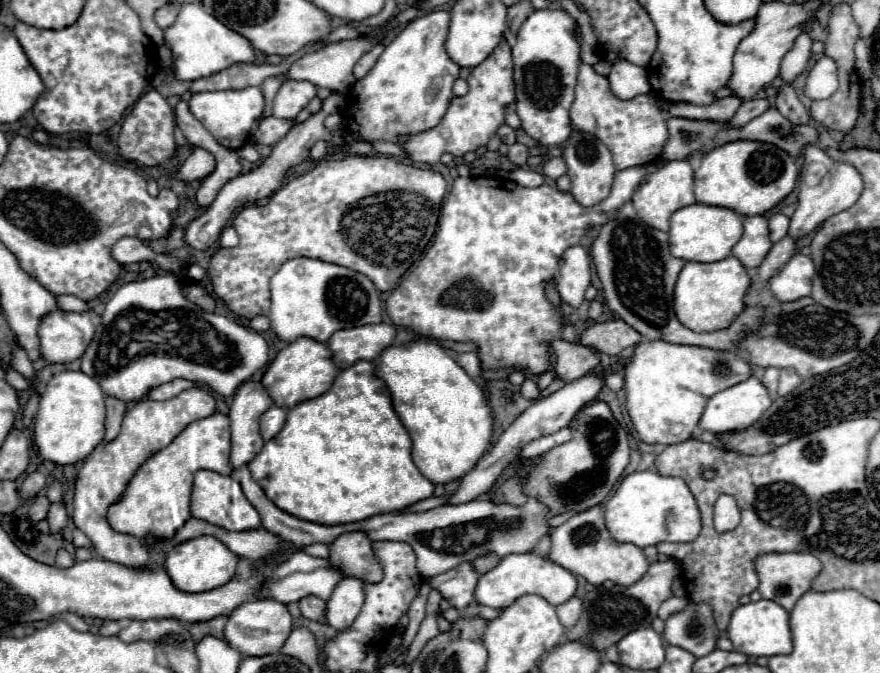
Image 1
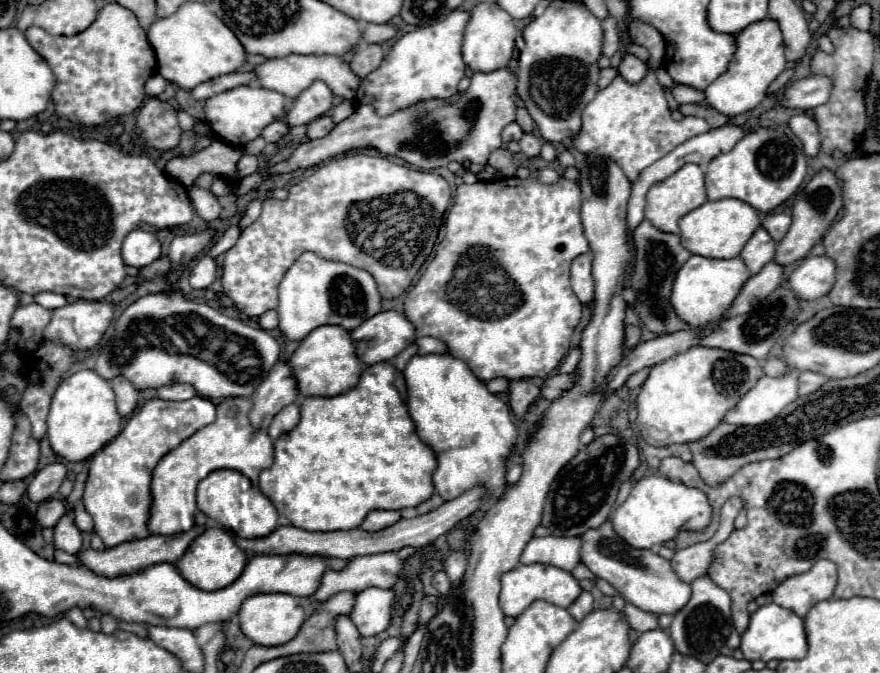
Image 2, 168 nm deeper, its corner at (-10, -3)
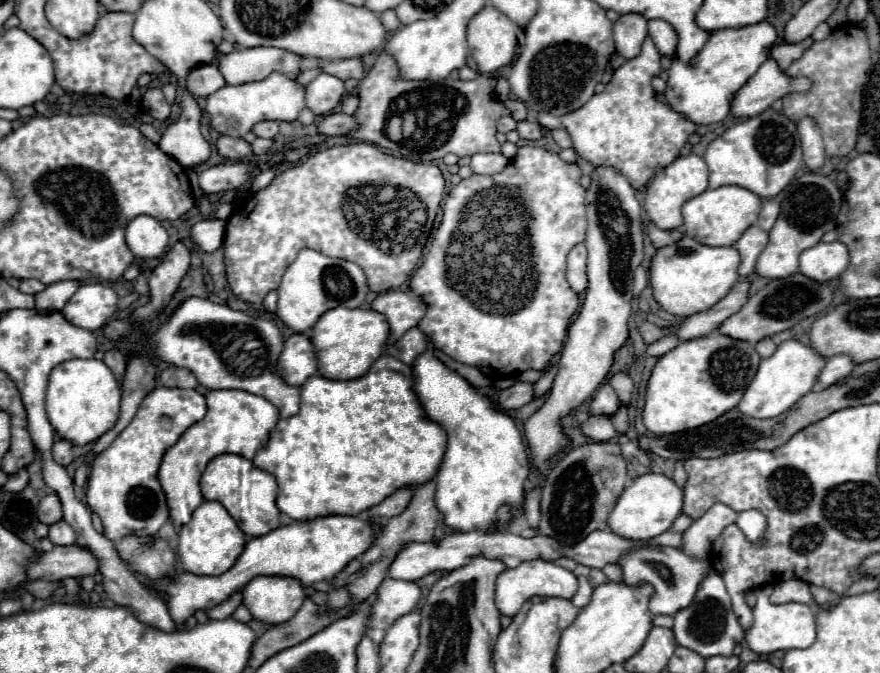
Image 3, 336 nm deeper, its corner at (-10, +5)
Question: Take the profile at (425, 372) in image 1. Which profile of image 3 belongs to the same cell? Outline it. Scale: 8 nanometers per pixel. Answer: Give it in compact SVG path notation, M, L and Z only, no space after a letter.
M429 348L425 354L421 354L413 364L413 380L415 380L415 392L427 412L427 416L433 422L439 422L449 438L445 458L439 466L439 472L435 476L437 492L435 492L435 506L443 514L445 526L457 530L457 532L501 532L507 530L509 522L501 522L497 518L497 510L501 506L509 508L521 508L525 504L525 480L531 474L531 462L527 458L527 450L523 444L523 438L515 426L515 422L501 410L491 408L489 398L477 394L473 386L459 376L457 372L449 370L443 362L439 362L433 356L433 350Z

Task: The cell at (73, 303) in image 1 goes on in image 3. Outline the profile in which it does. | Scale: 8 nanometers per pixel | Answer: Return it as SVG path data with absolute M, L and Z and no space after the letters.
M27 278L27 280L19 280L19 290L25 292L25 294L37 294L45 288L45 284L41 284L39 280L33 280L33 278Z

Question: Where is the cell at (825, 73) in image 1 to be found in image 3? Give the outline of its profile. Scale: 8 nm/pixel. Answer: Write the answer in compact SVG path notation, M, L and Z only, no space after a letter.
M769 58L759 68L759 72L733 94L729 112L735 118L749 118L767 110L777 98L783 98L789 92L805 92L809 86L811 80L785 76L785 72L779 70L777 62Z

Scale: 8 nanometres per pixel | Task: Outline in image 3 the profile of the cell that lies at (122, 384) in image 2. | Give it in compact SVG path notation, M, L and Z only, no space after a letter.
M107 350L103 362L113 370L113 374L121 380L123 372L125 372L125 356L119 350Z

